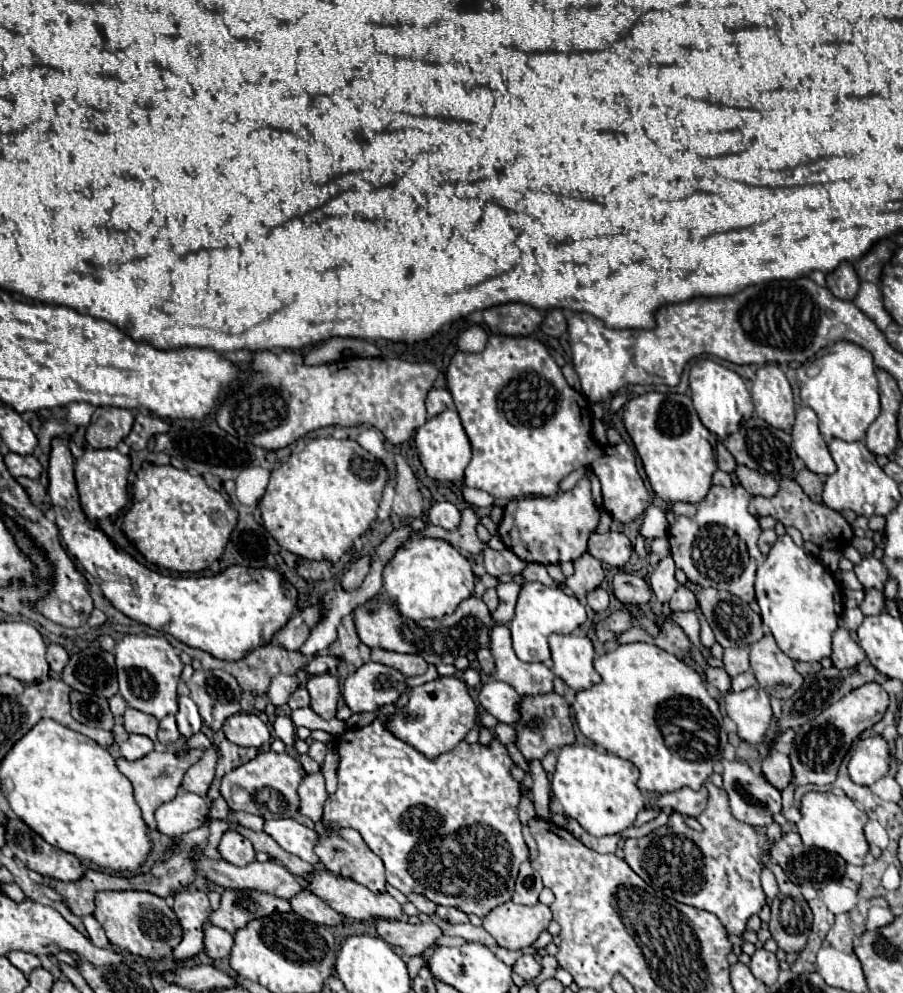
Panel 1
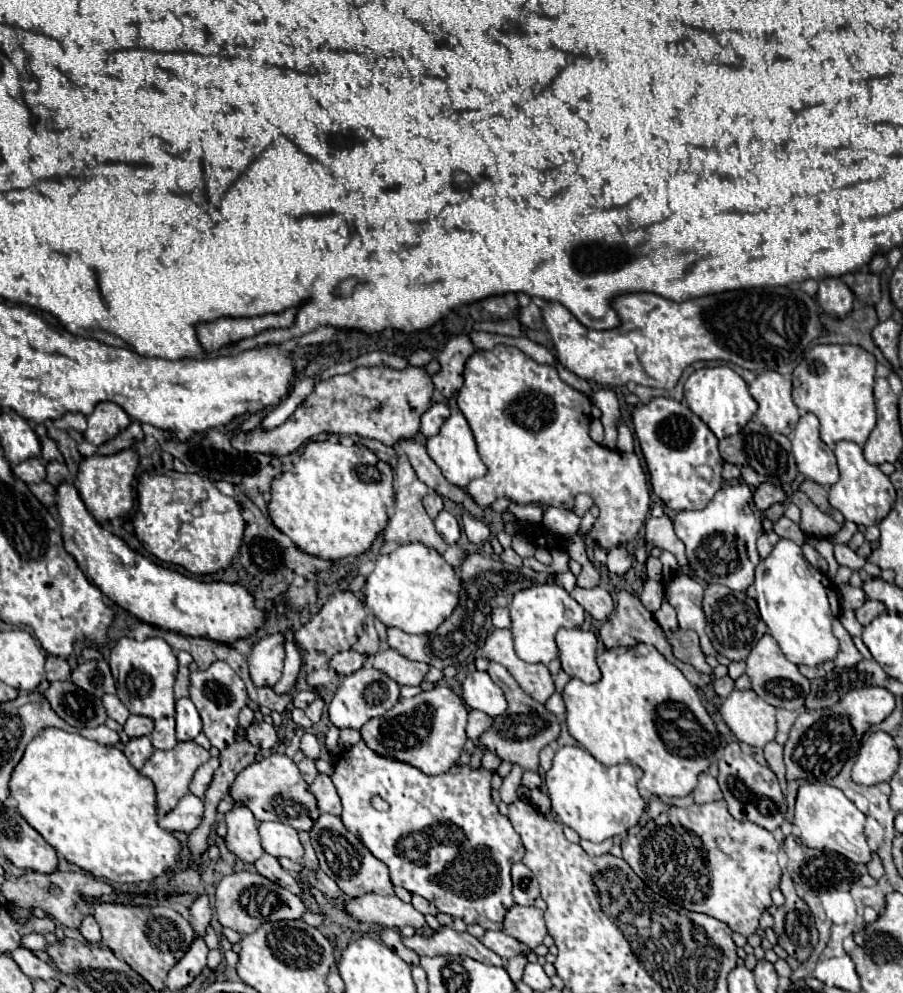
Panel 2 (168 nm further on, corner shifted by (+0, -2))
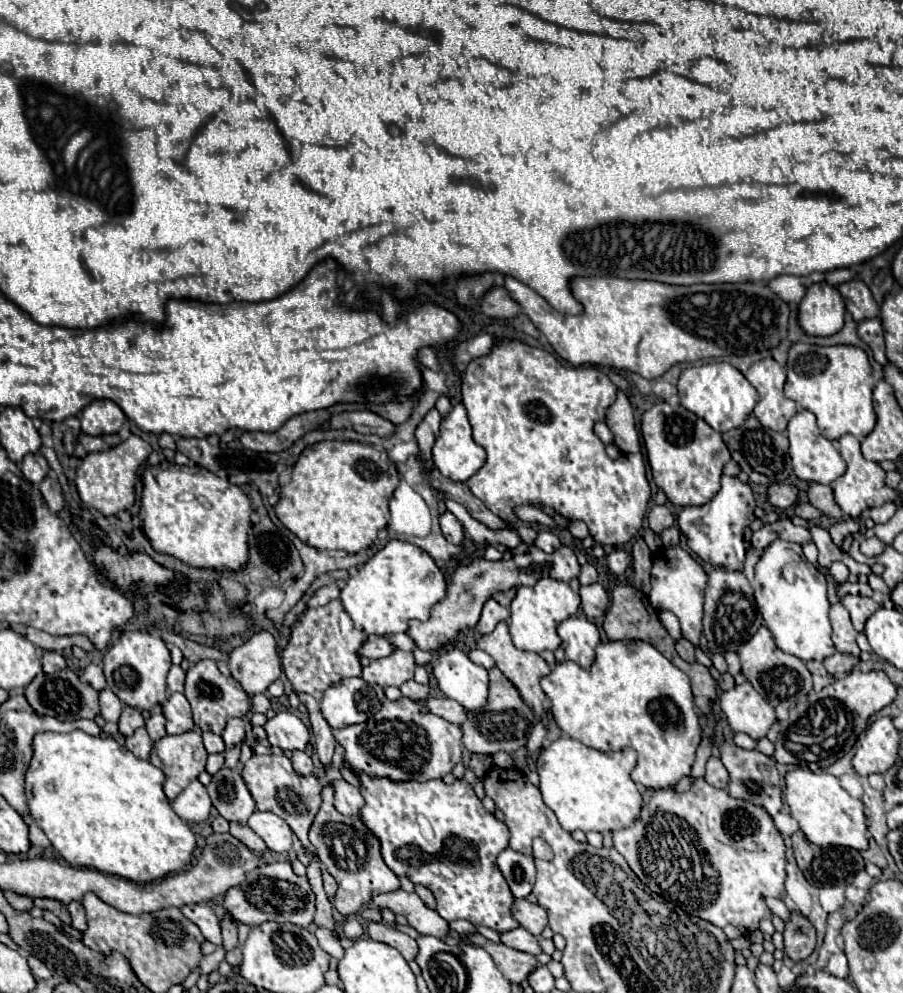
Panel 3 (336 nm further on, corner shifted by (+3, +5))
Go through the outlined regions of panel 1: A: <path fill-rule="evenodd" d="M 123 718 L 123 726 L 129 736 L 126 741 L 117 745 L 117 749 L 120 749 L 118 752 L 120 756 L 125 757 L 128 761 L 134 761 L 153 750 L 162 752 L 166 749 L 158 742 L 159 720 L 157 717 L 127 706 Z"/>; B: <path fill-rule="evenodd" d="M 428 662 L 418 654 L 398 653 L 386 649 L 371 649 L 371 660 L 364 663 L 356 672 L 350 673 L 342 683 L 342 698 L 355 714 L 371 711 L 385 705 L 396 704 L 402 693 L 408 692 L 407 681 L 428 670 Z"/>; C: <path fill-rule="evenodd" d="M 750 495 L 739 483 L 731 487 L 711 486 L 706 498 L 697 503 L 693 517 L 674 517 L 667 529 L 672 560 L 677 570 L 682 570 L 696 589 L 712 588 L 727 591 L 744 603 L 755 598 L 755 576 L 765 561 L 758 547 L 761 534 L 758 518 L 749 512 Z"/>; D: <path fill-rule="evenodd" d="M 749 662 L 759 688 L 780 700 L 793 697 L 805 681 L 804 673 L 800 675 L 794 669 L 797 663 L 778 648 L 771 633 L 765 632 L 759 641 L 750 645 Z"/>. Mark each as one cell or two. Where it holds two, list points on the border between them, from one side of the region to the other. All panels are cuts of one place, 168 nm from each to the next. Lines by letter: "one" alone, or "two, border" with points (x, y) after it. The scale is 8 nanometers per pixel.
A: two, border (129, 734), (137, 733), (147, 736), (155, 749)
B: two, border (371, 660), (393, 666), (408, 678)
C: one
D: one

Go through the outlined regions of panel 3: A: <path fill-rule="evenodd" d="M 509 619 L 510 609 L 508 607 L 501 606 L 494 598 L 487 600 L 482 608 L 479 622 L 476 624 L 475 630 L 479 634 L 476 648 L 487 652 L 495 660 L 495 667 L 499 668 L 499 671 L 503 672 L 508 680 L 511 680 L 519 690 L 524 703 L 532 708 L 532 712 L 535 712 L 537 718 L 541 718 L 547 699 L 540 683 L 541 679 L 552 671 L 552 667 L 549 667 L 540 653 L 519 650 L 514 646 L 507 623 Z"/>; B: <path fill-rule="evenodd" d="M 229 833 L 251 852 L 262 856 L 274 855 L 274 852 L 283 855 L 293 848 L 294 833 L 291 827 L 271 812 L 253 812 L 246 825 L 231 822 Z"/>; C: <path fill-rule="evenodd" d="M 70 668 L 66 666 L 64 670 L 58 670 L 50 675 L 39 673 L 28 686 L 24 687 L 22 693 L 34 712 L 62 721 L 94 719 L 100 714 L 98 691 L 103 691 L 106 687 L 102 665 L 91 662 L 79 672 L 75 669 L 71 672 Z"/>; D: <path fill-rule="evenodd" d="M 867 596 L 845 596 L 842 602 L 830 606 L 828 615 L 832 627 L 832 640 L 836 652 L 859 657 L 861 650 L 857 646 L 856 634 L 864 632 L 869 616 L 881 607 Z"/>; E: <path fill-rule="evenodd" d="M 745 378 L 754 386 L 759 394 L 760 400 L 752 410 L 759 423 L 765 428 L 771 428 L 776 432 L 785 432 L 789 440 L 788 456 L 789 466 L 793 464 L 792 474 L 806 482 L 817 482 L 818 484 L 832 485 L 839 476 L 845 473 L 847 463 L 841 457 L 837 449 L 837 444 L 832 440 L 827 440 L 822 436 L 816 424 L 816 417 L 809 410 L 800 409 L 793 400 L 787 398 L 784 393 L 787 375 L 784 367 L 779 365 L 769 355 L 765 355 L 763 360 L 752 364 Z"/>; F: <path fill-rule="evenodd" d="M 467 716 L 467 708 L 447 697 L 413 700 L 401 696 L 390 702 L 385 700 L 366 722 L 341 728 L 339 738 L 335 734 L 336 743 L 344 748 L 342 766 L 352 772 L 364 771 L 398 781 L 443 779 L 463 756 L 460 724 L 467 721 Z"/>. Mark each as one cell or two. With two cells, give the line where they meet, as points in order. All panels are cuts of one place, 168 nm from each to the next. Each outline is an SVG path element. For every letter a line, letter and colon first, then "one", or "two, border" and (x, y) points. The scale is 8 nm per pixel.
A: two, border (506, 622), (502, 620), (488, 633), (479, 635)
B: two, border (246, 825), (260, 837), (271, 853)
C: two, border (78, 672), (77, 676), (97, 691)
D: two, border (841, 602), (849, 614), (852, 626), (857, 632)
E: two, border (799, 408), (788, 420), (785, 431)
F: two, border (425, 700), (425, 705), (430, 711), (459, 725)

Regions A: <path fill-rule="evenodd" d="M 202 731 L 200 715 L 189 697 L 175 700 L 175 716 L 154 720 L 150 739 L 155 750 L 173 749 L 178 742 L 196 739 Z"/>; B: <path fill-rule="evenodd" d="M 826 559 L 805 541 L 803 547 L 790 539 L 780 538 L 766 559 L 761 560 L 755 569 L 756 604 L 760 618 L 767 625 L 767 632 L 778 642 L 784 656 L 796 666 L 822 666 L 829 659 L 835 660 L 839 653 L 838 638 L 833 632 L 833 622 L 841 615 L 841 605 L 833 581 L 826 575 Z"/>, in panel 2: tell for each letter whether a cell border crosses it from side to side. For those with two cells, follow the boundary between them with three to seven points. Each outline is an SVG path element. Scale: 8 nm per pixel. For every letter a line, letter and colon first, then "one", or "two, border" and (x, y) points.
A: two, border (175, 716), (174, 733), (175, 738), (179, 741)
B: two, border (802, 547), (804, 557), (825, 574)

